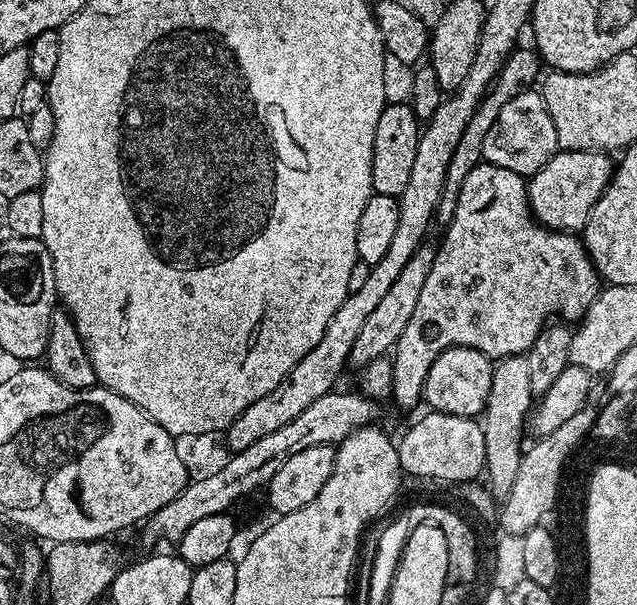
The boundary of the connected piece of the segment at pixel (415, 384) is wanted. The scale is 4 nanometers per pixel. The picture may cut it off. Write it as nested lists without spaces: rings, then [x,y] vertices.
[[[481,163],[477,167],[473,167],[473,171],[469,171],[469,176],[466,177],[465,183],[459,192],[457,211],[451,222],[445,227],[444,233],[447,234],[444,235],[443,242],[438,242],[433,267],[429,270],[429,279],[425,279],[425,287],[417,299],[417,307],[413,311],[413,316],[409,318],[405,331],[401,331],[401,339],[397,339],[393,356],[390,358],[391,370],[393,371],[393,385],[391,386],[390,396],[403,409],[411,409],[415,404],[420,404],[423,401],[423,384],[429,375],[429,367],[433,367],[437,355],[453,348],[454,345],[473,347],[492,359],[517,357],[526,354],[527,350],[533,347],[533,339],[537,339],[537,335],[541,332],[545,323],[555,318],[562,319],[567,323],[582,321],[587,309],[593,303],[593,299],[599,294],[601,288],[601,278],[598,271],[595,270],[595,265],[591,261],[590,255],[587,254],[587,248],[583,245],[582,240],[575,233],[560,233],[554,229],[546,229],[539,224],[531,211],[531,204],[527,202],[527,181],[505,167]]]

